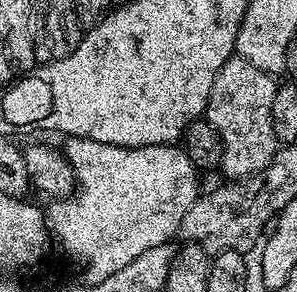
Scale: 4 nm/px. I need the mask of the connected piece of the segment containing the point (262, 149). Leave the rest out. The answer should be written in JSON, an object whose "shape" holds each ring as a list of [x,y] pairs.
{"shape":[[[236,55],[229,57],[227,63],[223,63],[223,67],[219,67],[219,71],[215,75],[215,79],[211,83],[211,95],[209,102],[203,114],[204,120],[208,121],[210,125],[215,126],[217,134],[221,136],[223,142],[223,155],[221,156],[221,164],[219,166],[220,172],[225,172],[229,179],[237,179],[233,177],[245,177],[241,179],[253,179],[258,175],[264,174],[265,168],[273,162],[273,156],[277,154],[279,143],[275,139],[275,127],[271,127],[271,102],[275,99],[275,91],[277,90],[278,82],[275,80],[274,74],[264,73],[259,71],[259,67],[255,67],[255,63],[247,63],[247,59],[238,57]]]}

